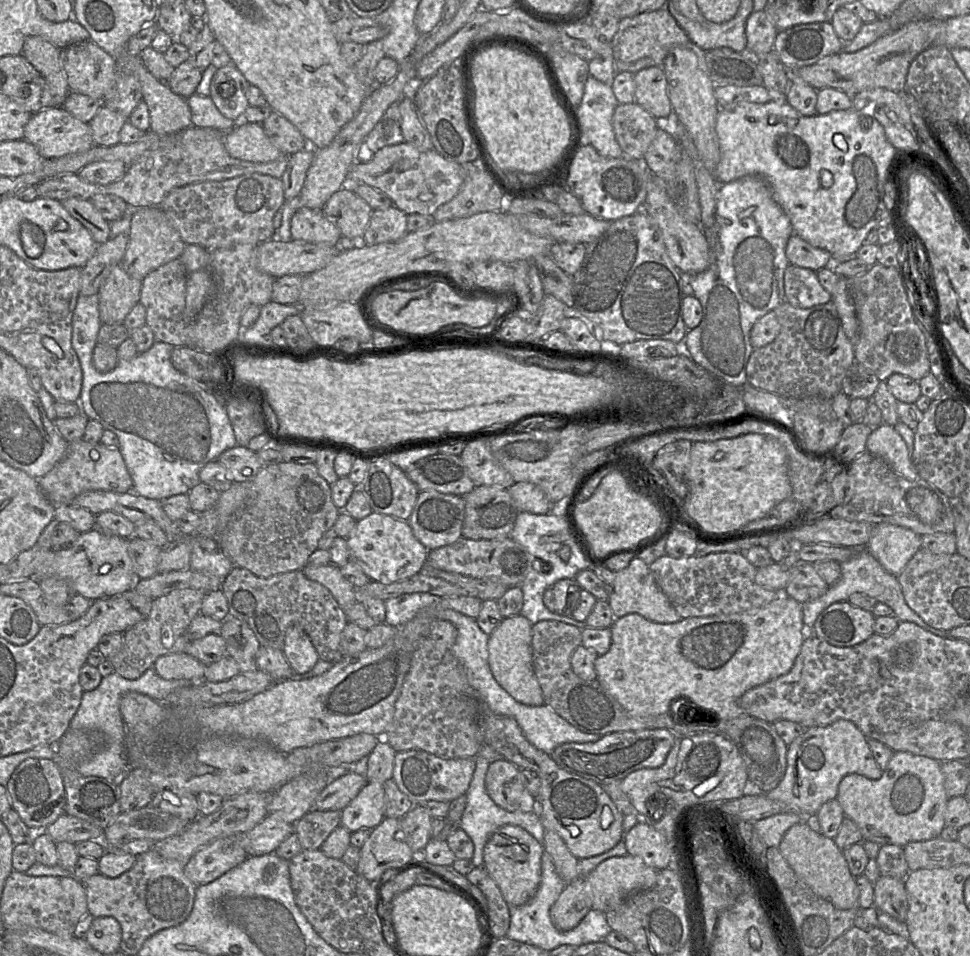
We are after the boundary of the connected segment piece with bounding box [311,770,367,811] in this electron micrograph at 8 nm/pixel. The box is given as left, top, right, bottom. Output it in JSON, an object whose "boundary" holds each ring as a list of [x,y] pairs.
{"boundary":[[[346,770],[337,778],[331,779],[327,786],[317,796],[311,810],[342,811],[367,783],[365,776],[353,770]]]}

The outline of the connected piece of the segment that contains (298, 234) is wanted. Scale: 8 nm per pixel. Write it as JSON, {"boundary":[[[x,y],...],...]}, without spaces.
{"boundary":[[[298,206],[291,219],[290,232],[296,241],[332,245],[342,242],[337,225],[322,213],[322,209]]]}

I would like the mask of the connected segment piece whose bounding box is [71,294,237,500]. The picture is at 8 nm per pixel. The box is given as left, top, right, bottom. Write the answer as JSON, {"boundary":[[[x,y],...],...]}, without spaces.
{"boundary":[[[98,294],[90,296],[81,296],[77,298],[76,306],[72,315],[72,347],[75,350],[82,369],[82,388],[79,397],[80,411],[89,419],[96,420],[103,426],[104,430],[114,432],[119,439],[119,450],[123,456],[126,467],[133,481],[132,491],[150,499],[165,499],[178,494],[188,494],[189,491],[200,483],[199,472],[210,461],[217,459],[224,451],[237,446],[236,437],[229,420],[227,410],[222,398],[219,397],[213,390],[203,388],[194,379],[185,375],[176,369],[171,361],[171,353],[174,346],[165,342],[156,341],[152,347],[143,353],[138,353],[130,360],[120,360],[117,366],[107,373],[97,371],[93,365],[93,351],[97,344],[98,332],[101,326],[99,309],[98,309]]]}

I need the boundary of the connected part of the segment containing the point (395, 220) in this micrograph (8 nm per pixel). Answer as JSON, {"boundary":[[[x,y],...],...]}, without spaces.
{"boundary":[[[392,205],[373,210],[360,243],[376,245],[401,239],[407,233],[407,214]]]}

